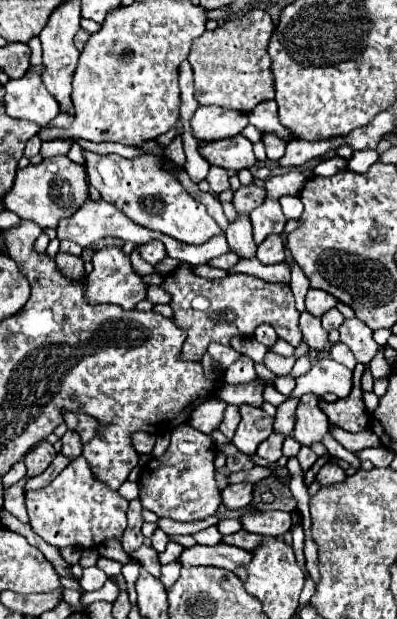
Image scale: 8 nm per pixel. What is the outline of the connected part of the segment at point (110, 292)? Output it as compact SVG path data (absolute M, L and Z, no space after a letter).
M104 248L92 256L94 270L86 276L84 296L90 304L116 304L124 310L132 310L140 300L146 298L146 284L142 278L132 270L130 258L120 248Z

